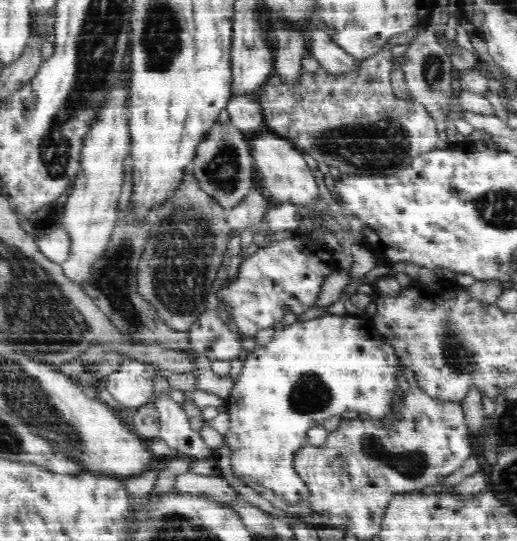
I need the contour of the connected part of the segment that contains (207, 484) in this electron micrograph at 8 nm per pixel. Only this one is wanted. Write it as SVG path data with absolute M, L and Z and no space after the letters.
M184 472L176 475L175 492L191 495L208 495L216 501L227 501L233 497L231 488L227 486L222 475L207 476Z

